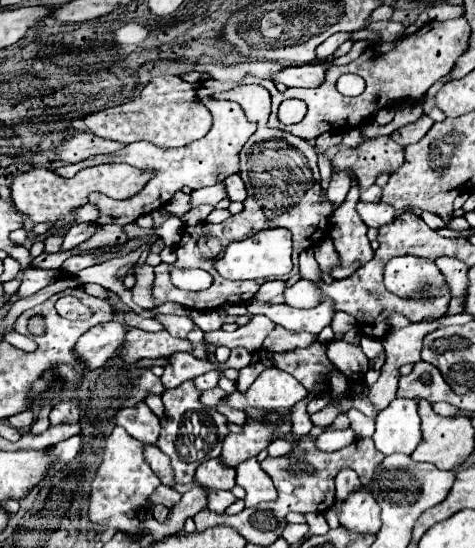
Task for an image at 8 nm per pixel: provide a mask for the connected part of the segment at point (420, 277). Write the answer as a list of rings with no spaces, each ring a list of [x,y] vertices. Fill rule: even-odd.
[[[397,255],[387,263],[384,269],[385,288],[395,295],[407,297],[407,281],[409,295],[417,295],[421,291],[437,297],[443,287],[449,287],[441,269],[429,261],[419,259],[417,255]]]

